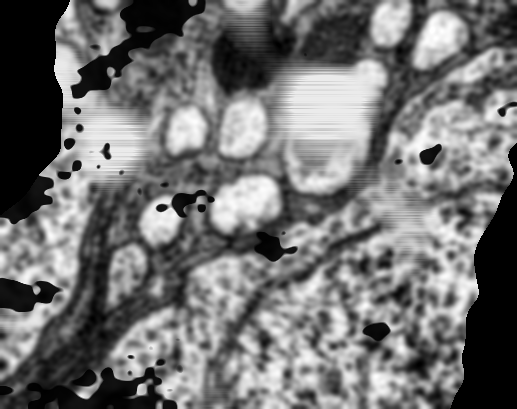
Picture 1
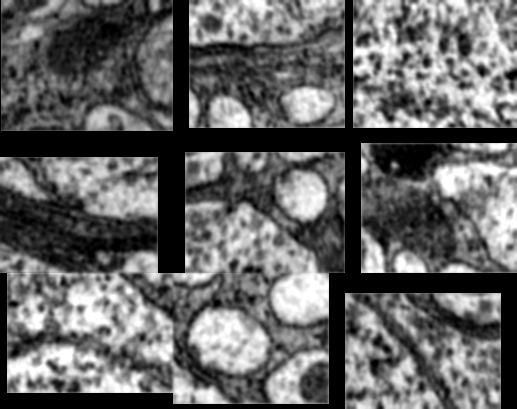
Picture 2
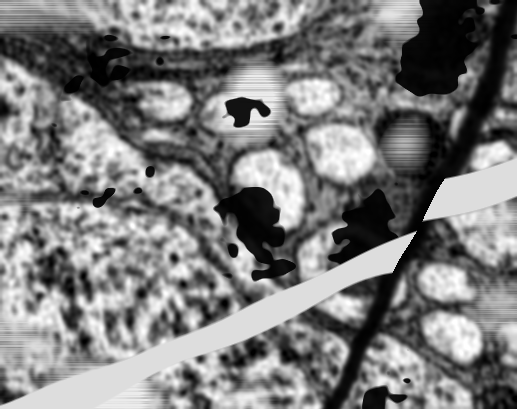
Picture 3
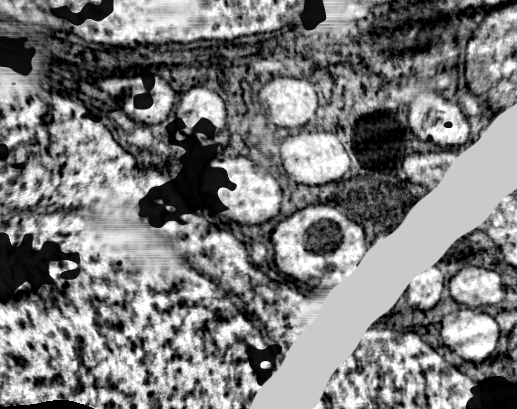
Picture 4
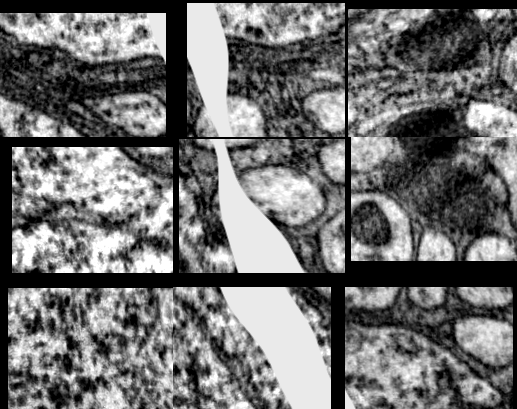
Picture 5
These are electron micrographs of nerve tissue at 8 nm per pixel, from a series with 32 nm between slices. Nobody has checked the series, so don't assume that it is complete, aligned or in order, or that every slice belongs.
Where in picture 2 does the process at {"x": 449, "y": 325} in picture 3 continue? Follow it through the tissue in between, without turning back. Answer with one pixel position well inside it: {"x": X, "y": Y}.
{"x": 302, "y": 192}

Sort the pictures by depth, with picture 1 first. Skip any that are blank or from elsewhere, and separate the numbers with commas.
1, 5, 3, 4, 2

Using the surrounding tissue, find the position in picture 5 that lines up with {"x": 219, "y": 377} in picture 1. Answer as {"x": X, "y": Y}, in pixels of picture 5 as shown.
{"x": 73, "y": 218}

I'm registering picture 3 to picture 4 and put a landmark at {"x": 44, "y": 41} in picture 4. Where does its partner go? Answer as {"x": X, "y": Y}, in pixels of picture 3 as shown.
{"x": 65, "y": 35}

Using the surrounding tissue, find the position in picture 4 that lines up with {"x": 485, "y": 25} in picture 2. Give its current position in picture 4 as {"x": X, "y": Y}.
{"x": 136, "y": 297}

